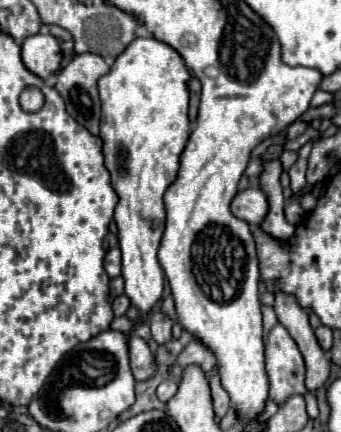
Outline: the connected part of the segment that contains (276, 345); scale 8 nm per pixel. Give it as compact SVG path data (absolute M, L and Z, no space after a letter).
M275 324L265 344L267 374L271 382L269 398L281 404L291 394L305 394L305 362L283 324Z

